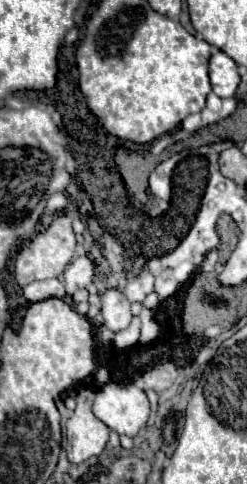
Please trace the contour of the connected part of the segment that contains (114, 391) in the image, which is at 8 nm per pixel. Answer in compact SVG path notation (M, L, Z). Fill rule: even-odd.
M104 384L94 400L94 414L114 432L134 438L148 422L150 402L134 384Z

